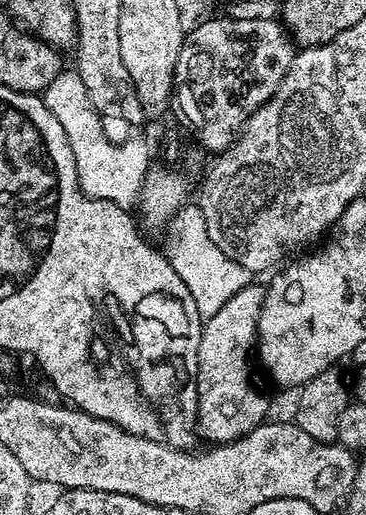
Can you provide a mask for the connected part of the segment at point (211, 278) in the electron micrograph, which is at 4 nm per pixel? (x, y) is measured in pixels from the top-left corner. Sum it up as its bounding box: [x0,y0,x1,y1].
[165,203,251,321]

